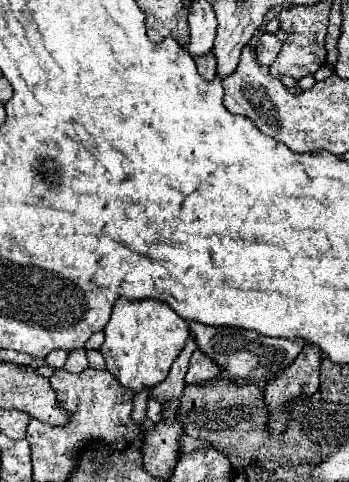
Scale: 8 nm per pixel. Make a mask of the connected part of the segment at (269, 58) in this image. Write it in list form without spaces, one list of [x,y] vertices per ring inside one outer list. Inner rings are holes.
[[[262,33],[258,37],[258,43],[256,43],[256,53],[258,53],[258,63],[260,65],[272,65],[278,51],[282,47],[282,41],[278,41],[276,35],[272,33]]]

